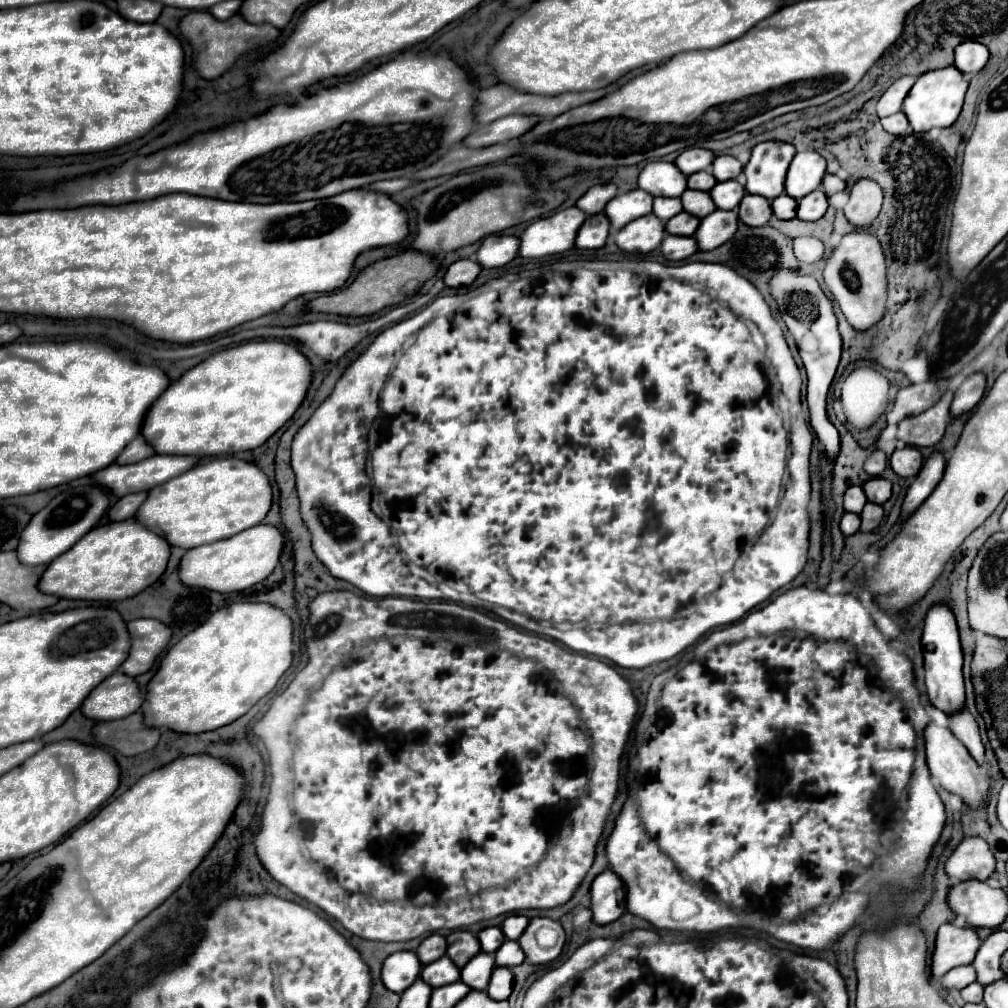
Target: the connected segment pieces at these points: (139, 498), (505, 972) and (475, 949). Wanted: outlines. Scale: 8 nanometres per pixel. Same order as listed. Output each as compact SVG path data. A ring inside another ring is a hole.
M134 492L134 494L128 494L124 498L120 498L110 510L108 510L108 518L110 520L126 520L126 518L132 518L140 504L146 500L148 492Z
M496 966L486 990L488 996L492 996L492 1000L506 1000L512 992L512 980L514 980L514 972L510 968Z
M456 930L448 936L448 952L446 956L458 966L458 968L464 968L464 964L476 956L480 952L480 942L478 938L468 932L468 930Z

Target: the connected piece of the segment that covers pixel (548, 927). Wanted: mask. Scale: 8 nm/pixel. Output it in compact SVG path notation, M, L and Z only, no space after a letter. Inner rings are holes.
M532 918L518 942L526 952L526 960L530 964L548 964L562 952L564 930L556 920Z

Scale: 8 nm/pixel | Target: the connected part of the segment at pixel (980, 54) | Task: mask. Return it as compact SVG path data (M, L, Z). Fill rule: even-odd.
M964 42L956 48L956 62L954 66L964 74L978 74L990 60L990 52L984 44Z

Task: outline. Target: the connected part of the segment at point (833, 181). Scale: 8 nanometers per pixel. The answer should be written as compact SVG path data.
M826 174L826 178L822 180L822 184L824 184L824 190L826 190L828 196L832 196L836 192L842 192L846 188L846 182L842 178L834 176L834 174Z

